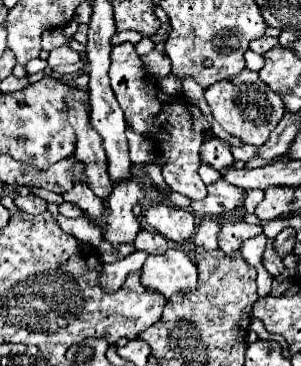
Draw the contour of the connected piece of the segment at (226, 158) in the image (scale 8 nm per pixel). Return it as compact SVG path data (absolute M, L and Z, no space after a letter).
M206 133L200 155L214 169L222 171L222 169L226 169L226 167L230 167L234 163L234 157L232 157L232 151L230 149L232 149L232 145L228 141L222 141L214 133Z

